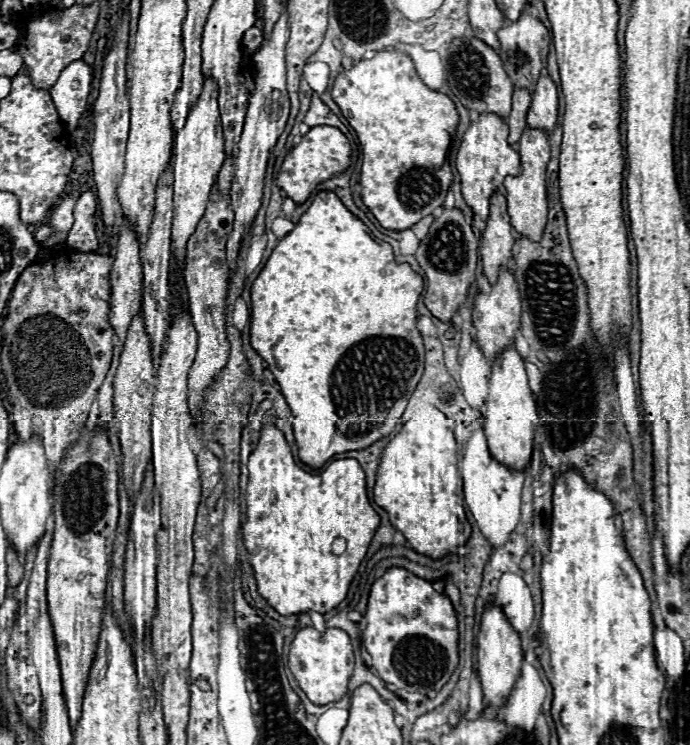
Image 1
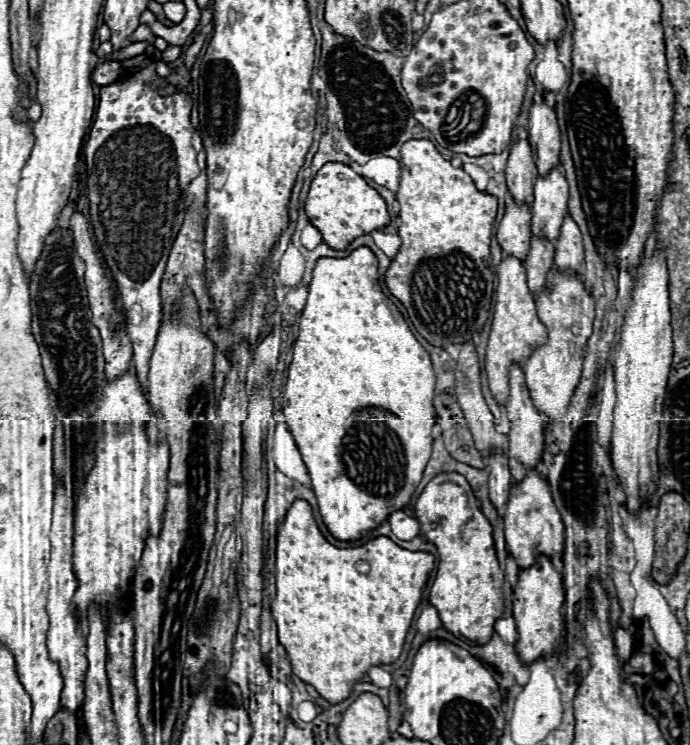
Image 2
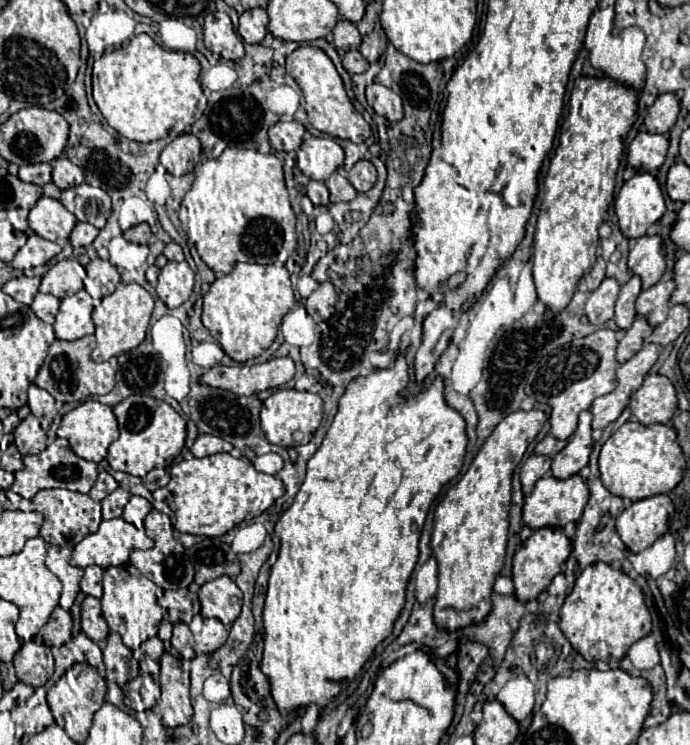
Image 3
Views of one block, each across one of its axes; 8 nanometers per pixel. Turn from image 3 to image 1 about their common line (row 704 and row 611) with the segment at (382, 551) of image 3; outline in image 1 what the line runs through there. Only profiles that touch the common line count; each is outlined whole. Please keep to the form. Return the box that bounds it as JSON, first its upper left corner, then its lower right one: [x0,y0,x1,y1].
[242,424,380,616]

